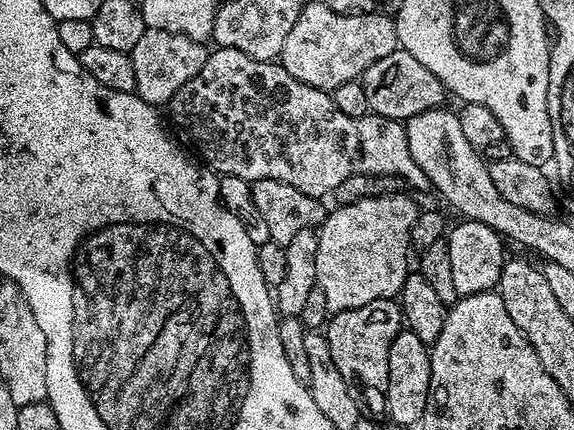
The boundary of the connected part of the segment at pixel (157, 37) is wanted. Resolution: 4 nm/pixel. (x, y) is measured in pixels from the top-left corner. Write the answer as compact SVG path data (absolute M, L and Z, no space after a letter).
M146 28L145 34L139 38L139 43L135 43L131 54L135 67L137 96L154 107L168 106L176 92L195 75L199 75L199 71L203 71L203 63L207 63L210 55L210 50L205 48L202 42L182 33Z

